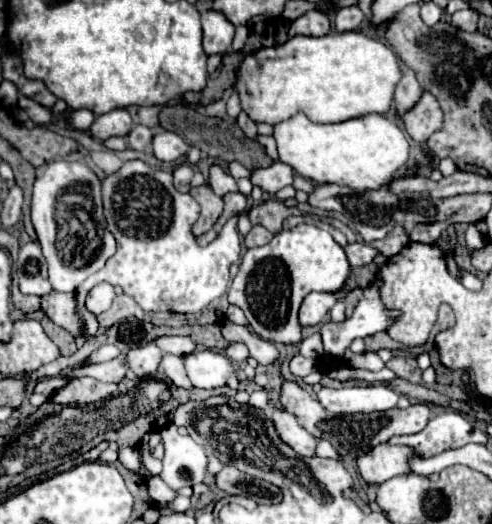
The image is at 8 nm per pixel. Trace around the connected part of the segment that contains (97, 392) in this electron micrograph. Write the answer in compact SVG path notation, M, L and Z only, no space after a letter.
M79 378L69 382L63 390L59 390L51 400L57 404L79 406L79 404L99 404L105 398L117 392L117 384L105 384L95 378Z

